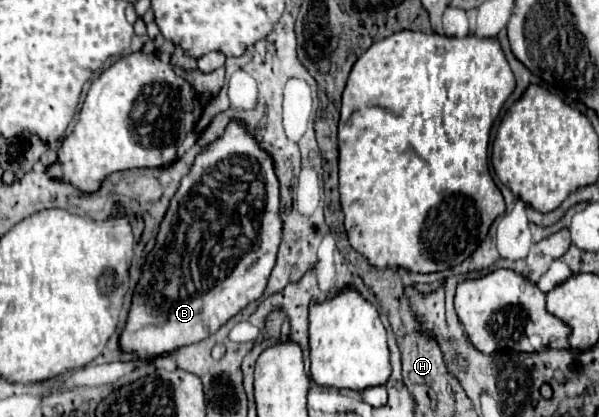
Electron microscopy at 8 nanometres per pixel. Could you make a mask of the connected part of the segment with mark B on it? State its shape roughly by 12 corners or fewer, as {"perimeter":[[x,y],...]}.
{"perimeter":[[242,120],[182,178],[120,350],[212,336],[282,242],[272,156]]}

